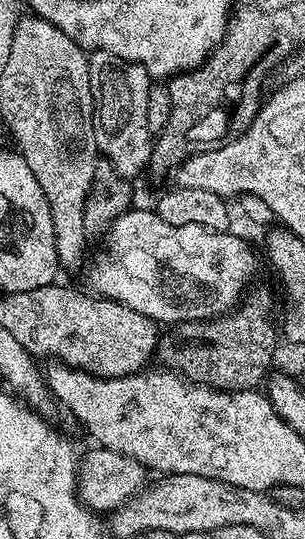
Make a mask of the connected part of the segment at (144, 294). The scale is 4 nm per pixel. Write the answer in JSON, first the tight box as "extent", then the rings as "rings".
{"extent":[86,208,258,324],"rings":[[[131,208],[121,214],[106,231],[104,241],[107,248],[114,251],[110,255],[100,255],[98,262],[91,264],[86,274],[90,281],[89,289],[103,298],[122,302],[159,324],[202,322],[205,318],[227,314],[242,301],[244,291],[255,281],[254,273],[258,270],[253,248],[244,239],[230,233],[215,232],[209,226],[196,224],[173,226],[168,224],[168,220],[160,220],[153,209]]]}

